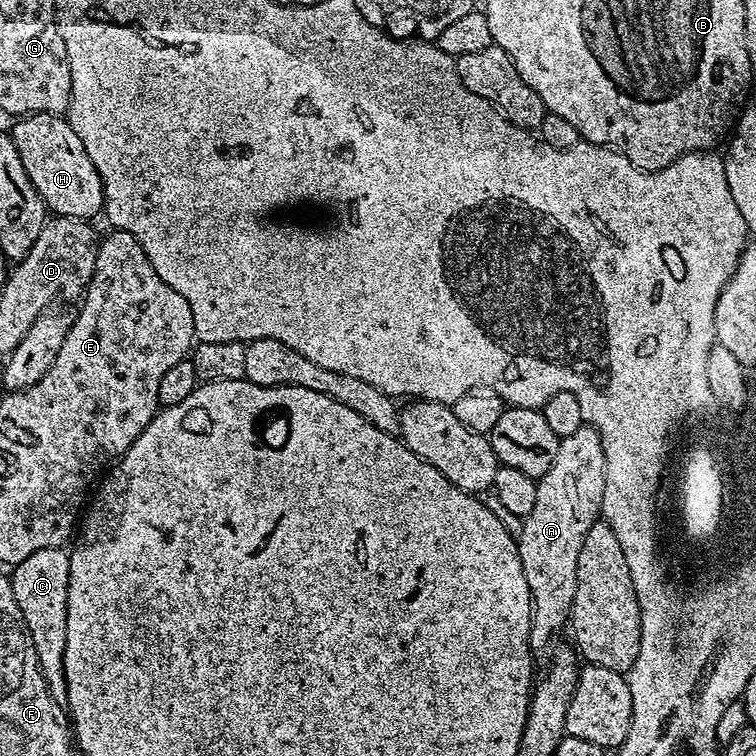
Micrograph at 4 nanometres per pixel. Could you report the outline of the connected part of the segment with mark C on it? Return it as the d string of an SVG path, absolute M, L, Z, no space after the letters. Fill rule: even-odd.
M47 548L30 554L30 558L11 569L10 579L14 598L26 618L26 626L32 635L34 650L42 670L42 678L57 702L67 701L64 655L66 654L66 606L70 582L69 553L64 548Z

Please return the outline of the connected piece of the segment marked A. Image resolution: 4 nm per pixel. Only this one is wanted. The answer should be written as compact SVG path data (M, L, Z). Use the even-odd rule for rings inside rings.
M585 426L574 430L574 434L560 437L558 454L554 454L550 470L537 479L538 498L534 498L534 510L523 517L521 524L524 525L518 531L516 541L532 595L528 645L533 653L540 654L544 647L547 649L557 639L556 631L569 623L578 574L578 553L586 539L586 530L602 516L600 507L606 490L607 465L608 458L604 455L598 430Z

